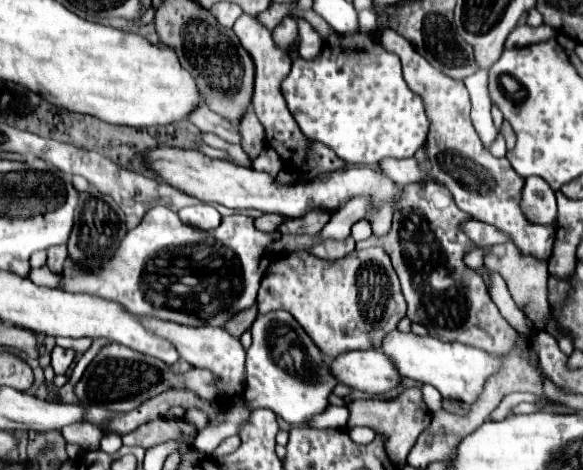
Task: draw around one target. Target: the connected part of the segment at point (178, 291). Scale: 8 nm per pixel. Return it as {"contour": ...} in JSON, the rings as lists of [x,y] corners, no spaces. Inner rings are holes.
{"contour":[[[356,197],[338,209],[338,213],[334,211],[318,235],[264,233],[256,229],[254,219],[246,215],[222,217],[216,229],[202,231],[182,223],[174,211],[154,207],[138,227],[126,233],[116,255],[102,269],[86,271],[78,265],[64,269],[64,289],[118,301],[138,317],[156,317],[192,327],[224,327],[236,313],[256,303],[256,293],[268,263],[266,253],[274,251],[274,243],[276,247],[284,247],[284,253],[294,253],[308,251],[328,239],[344,241],[352,225],[366,215],[366,207],[368,201]]]}

